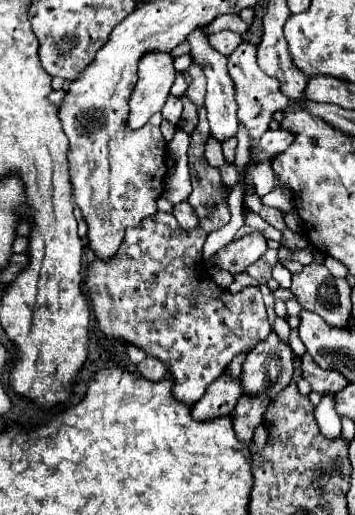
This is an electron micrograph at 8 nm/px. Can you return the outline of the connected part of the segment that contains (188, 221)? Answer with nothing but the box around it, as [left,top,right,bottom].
[173,201,199,229]

